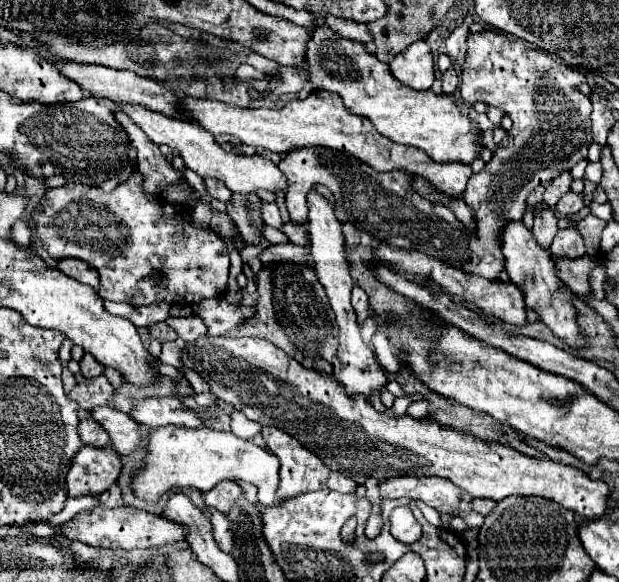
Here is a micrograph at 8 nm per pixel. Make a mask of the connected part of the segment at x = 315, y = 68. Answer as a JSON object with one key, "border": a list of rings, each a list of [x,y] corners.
{"border":[[[317,22],[309,28],[311,38],[305,50],[305,70],[313,90],[335,92],[343,98],[345,108],[355,116],[365,116],[385,138],[415,146],[429,154],[437,162],[461,160],[471,164],[481,146],[477,144],[477,124],[469,120],[451,102],[447,94],[435,94],[433,90],[413,90],[393,78],[389,64],[379,62],[365,50],[363,42],[343,38],[325,22]]]}

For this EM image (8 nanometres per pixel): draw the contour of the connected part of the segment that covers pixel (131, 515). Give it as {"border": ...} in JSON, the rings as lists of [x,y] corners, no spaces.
{"border":[[[97,506],[91,512],[81,512],[75,518],[69,520],[69,524],[59,526],[61,538],[69,538],[69,542],[83,542],[93,548],[109,548],[109,550],[133,550],[133,548],[161,548],[169,542],[181,542],[185,540],[187,528],[183,524],[165,520],[163,516],[143,512],[129,506],[119,508],[105,508]]]}

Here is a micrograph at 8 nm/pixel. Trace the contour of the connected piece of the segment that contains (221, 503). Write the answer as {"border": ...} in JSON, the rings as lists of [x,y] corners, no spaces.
{"border":[[[225,480],[219,482],[215,488],[211,488],[209,492],[205,492],[205,504],[223,514],[229,514],[231,506],[239,496],[241,496],[241,488],[233,480]]]}

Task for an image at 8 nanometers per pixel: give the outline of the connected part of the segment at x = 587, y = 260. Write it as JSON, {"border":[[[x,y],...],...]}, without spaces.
{"border":[[[551,254],[551,260],[555,262],[557,278],[561,278],[579,296],[591,296],[589,272],[597,266],[597,258],[583,256],[579,260],[563,260],[563,258],[555,258]]]}

